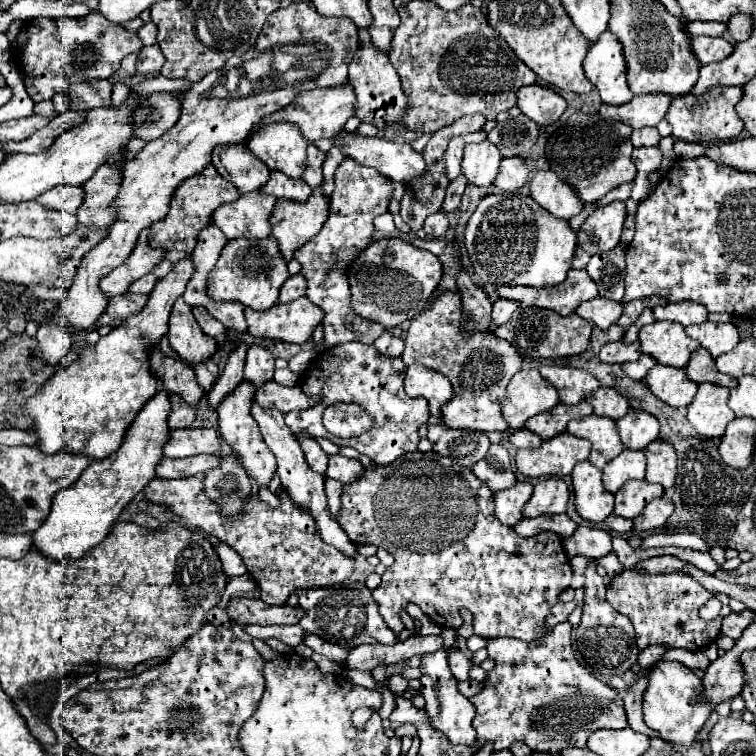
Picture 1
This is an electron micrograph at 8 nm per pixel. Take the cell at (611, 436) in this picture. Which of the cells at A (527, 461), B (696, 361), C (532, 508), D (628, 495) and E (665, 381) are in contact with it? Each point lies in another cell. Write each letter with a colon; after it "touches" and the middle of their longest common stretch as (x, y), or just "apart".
A: touches (584, 439)
B: apart
C: apart
D: apart
E: apart

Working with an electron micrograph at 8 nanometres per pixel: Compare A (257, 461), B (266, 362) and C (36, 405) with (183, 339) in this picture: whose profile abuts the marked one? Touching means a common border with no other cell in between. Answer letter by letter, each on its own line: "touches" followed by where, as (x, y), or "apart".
A: apart
B: apart
C: touches (170, 314)

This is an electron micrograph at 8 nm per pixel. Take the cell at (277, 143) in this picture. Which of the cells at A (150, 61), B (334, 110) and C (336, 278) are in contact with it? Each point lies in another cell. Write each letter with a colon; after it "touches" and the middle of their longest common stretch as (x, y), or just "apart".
A: apart
B: touches (287, 122)
C: apart

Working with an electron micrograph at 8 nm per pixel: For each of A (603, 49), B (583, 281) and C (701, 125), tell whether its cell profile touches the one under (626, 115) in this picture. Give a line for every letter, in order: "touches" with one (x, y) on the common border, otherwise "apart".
A: touches (617, 105)
B: apart
C: touches (668, 107)

